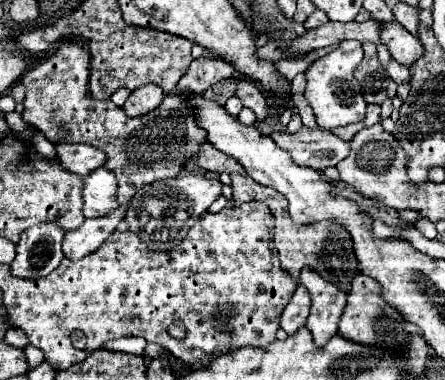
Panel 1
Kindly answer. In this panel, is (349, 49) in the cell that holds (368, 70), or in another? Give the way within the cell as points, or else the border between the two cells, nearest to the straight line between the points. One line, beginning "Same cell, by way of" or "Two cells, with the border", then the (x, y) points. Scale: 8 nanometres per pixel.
Two cells, with the border (362, 43), (364, 56), (361, 63), (355, 68), (354, 77), (359, 83), (365, 102), (368, 103)

